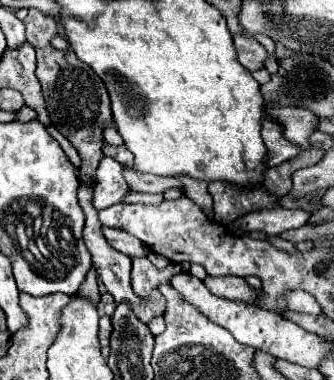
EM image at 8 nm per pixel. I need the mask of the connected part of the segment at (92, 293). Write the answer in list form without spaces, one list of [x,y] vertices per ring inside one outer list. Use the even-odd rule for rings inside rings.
[[[93,266],[87,274],[87,280],[85,280],[83,286],[79,288],[79,296],[91,300],[91,304],[99,304],[99,300],[101,300],[98,290],[98,274]]]

